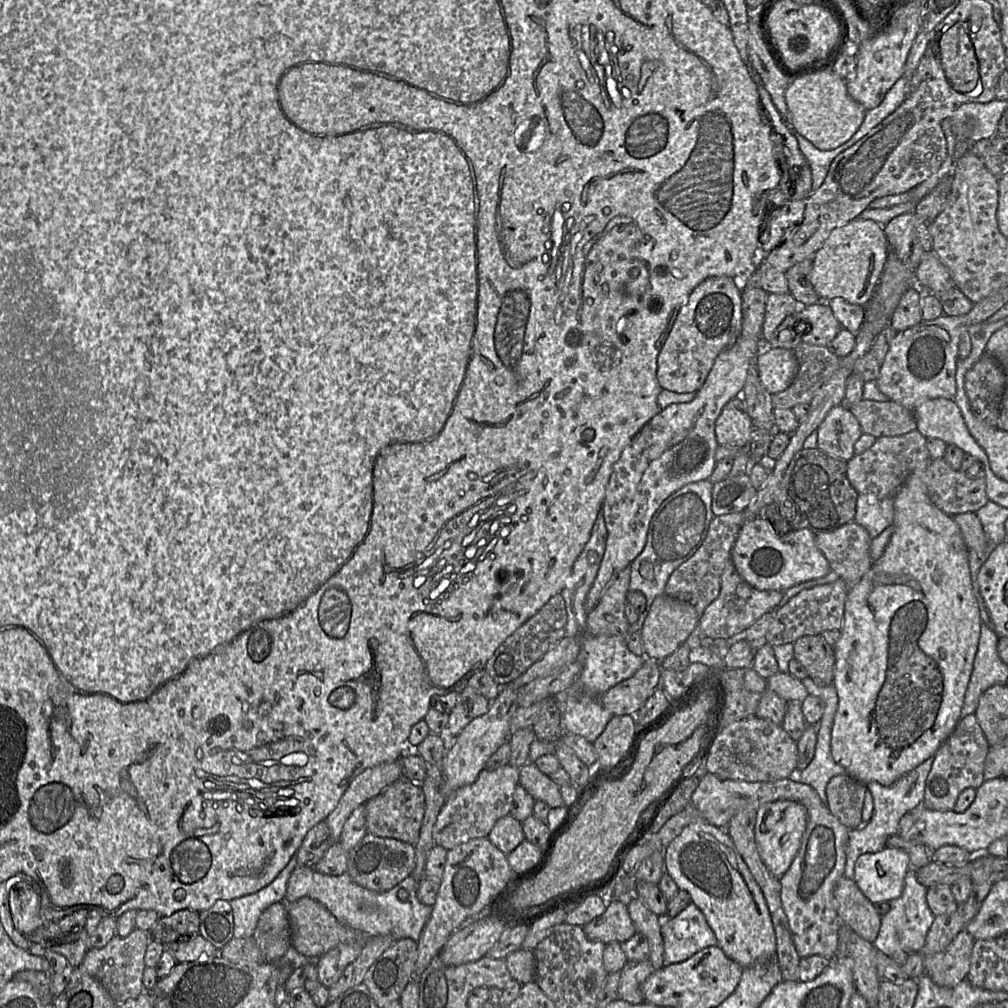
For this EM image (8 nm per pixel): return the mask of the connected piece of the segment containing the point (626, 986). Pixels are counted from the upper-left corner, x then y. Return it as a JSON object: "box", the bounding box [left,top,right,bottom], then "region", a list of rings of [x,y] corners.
{"box":[618,959,653,1005],"region":[[[650,959],[641,962],[627,961],[621,970],[618,999],[634,1005],[643,1003],[642,984],[653,971]]]}

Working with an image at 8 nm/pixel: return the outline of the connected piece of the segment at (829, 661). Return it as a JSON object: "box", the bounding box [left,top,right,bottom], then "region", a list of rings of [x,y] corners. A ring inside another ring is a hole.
{"box":[794,634,835,686],"region":[[[820,634],[806,635],[794,643],[794,659],[799,661],[818,686],[833,683],[835,671],[834,648]]]}

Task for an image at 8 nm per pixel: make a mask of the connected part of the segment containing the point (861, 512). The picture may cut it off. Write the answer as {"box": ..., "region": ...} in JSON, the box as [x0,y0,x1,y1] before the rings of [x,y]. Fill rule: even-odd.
{"box":[853,493,893,538],"region":[[[859,493],[853,521],[863,526],[871,538],[878,536],[893,524],[893,497],[878,498],[874,494]]]}

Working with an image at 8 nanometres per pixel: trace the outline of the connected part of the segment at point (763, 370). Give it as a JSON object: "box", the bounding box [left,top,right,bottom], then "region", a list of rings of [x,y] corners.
{"box":[756,347,798,395],"region":[[[780,347],[763,348],[757,355],[756,366],[761,383],[772,395],[786,389],[798,370],[793,351]]]}

